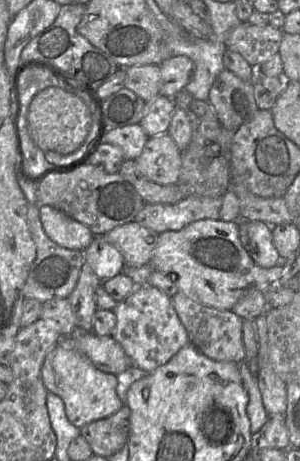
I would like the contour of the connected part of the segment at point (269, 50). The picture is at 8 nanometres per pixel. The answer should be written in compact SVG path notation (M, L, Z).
M249 22L235 27L225 40L226 48L238 53L251 66L258 68L279 53L283 30L266 25L252 25Z

